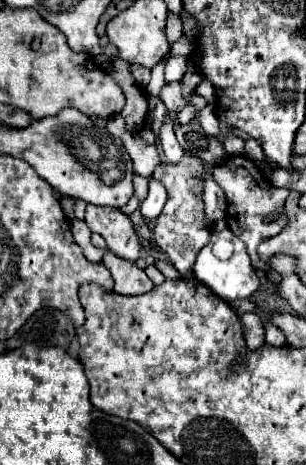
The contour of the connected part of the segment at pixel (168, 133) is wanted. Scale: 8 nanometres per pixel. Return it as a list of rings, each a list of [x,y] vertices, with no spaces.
[[[166,115],[164,125],[162,125],[162,129],[160,129],[160,143],[162,143],[164,157],[166,157],[170,163],[180,163],[180,159],[184,157],[184,149],[182,149],[180,143],[176,141],[172,121],[174,121],[174,117],[172,117],[172,115]]]

